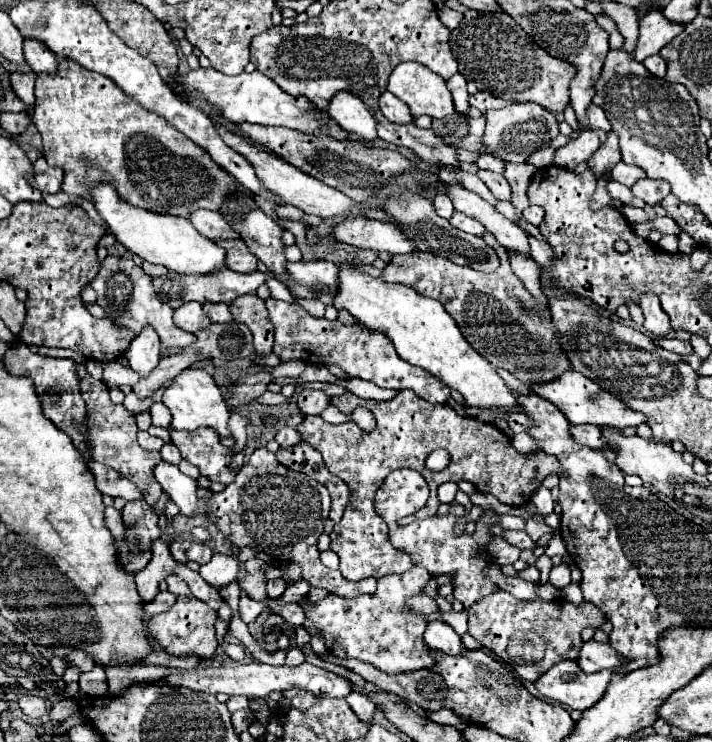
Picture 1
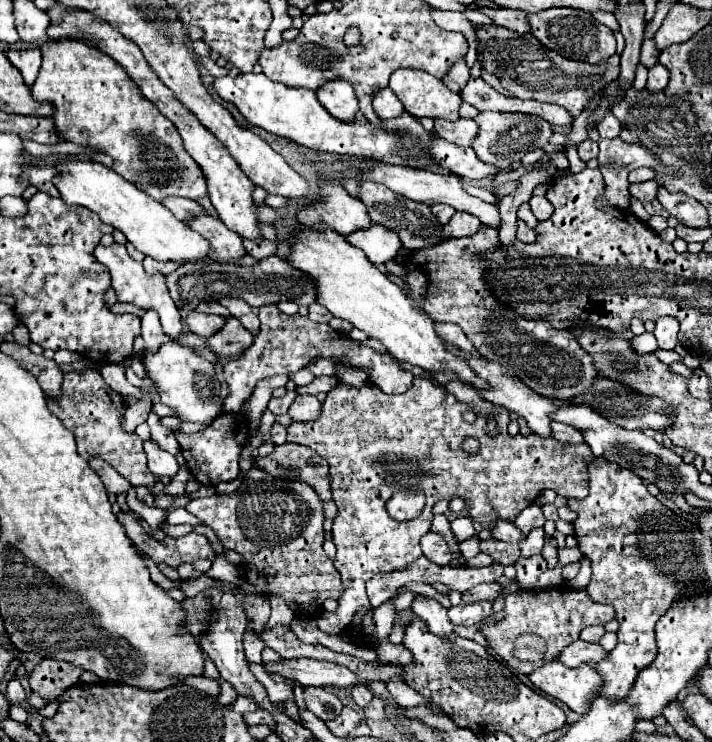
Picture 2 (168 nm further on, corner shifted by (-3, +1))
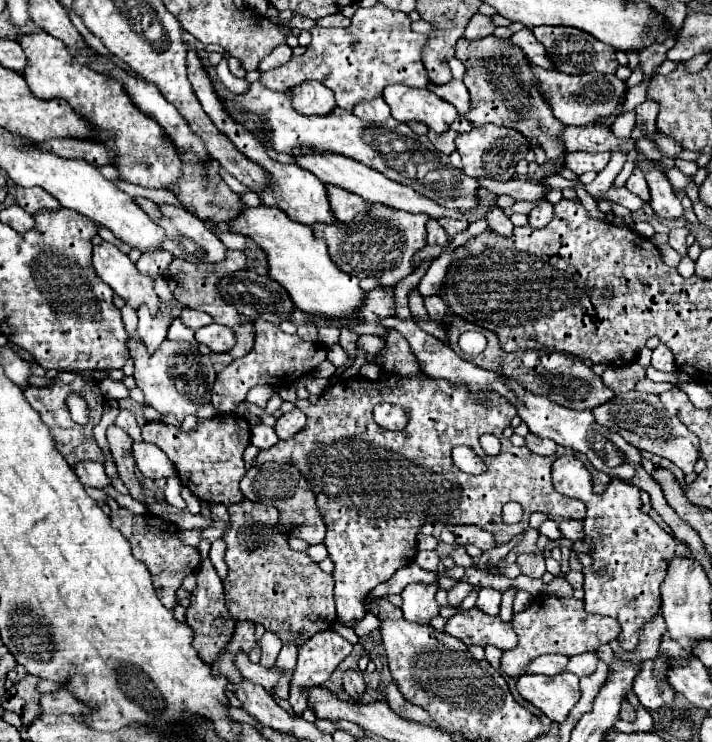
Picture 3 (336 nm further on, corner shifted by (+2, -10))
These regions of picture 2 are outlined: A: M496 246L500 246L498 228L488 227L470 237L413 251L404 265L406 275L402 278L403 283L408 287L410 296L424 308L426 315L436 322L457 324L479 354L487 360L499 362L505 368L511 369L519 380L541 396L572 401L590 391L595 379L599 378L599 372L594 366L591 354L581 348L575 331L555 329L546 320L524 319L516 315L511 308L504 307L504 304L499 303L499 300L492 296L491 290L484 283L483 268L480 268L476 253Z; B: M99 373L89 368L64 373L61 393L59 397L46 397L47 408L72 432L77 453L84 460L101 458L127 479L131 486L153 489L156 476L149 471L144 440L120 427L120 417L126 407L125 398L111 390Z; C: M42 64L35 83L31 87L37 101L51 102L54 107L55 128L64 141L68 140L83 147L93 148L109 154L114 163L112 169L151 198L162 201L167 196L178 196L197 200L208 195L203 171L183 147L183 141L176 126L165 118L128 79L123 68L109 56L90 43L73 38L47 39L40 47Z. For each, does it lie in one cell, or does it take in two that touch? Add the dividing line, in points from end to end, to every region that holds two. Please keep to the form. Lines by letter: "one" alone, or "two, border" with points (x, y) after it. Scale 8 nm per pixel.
A: one
B: one
C: one

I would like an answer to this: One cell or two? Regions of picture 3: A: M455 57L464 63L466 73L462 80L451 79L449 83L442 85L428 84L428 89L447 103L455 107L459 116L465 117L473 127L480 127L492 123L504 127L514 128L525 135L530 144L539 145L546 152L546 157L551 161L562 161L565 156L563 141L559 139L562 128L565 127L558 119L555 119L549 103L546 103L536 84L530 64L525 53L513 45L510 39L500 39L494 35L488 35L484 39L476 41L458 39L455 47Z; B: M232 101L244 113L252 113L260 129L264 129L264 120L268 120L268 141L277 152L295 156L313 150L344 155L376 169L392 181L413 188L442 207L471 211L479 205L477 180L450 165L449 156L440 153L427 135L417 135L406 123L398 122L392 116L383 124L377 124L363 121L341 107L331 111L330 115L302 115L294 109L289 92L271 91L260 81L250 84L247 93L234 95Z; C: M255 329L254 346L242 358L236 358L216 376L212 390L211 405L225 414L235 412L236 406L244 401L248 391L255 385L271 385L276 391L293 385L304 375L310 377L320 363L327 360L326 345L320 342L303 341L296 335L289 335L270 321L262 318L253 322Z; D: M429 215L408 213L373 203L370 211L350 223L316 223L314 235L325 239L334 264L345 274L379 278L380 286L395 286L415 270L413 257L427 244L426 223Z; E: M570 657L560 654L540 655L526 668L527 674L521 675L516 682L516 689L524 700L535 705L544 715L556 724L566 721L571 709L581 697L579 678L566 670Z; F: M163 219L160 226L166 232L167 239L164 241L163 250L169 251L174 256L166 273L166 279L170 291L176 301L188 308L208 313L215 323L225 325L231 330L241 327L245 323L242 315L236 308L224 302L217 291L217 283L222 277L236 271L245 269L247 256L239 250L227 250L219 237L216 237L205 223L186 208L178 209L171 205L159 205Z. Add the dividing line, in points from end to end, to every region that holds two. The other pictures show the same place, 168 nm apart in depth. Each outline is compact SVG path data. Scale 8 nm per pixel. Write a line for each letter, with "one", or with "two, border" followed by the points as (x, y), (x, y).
A: two, border (462, 80), (469, 92), (470, 100), (469, 109), (465, 116)
B: one
C: one
D: one
E: two, border (565, 670), (551, 676), (527, 673)
F: two, border (227, 250), (225, 257), (215, 263), (195, 263), (177, 257), (174, 258)

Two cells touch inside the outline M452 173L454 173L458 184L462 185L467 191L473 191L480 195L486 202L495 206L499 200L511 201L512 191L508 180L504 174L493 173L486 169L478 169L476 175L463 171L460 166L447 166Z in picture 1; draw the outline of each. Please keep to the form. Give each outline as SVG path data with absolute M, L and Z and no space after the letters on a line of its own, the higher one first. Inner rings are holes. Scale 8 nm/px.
M447 166L447 168L454 173L456 179L458 179L458 184L462 185L464 189L467 189L467 191L473 191L480 195L482 199L492 204L492 206L495 206L498 203L499 199L494 196L492 191L488 189L488 186L484 181L482 181L482 179L480 179L480 177L476 176L474 173L463 171L460 169L460 166Z
M478 169L476 176L480 177L484 183L488 186L488 189L492 191L494 196L502 201L512 200L512 191L508 180L504 177L504 174L493 173L493 171L487 171L486 169Z

